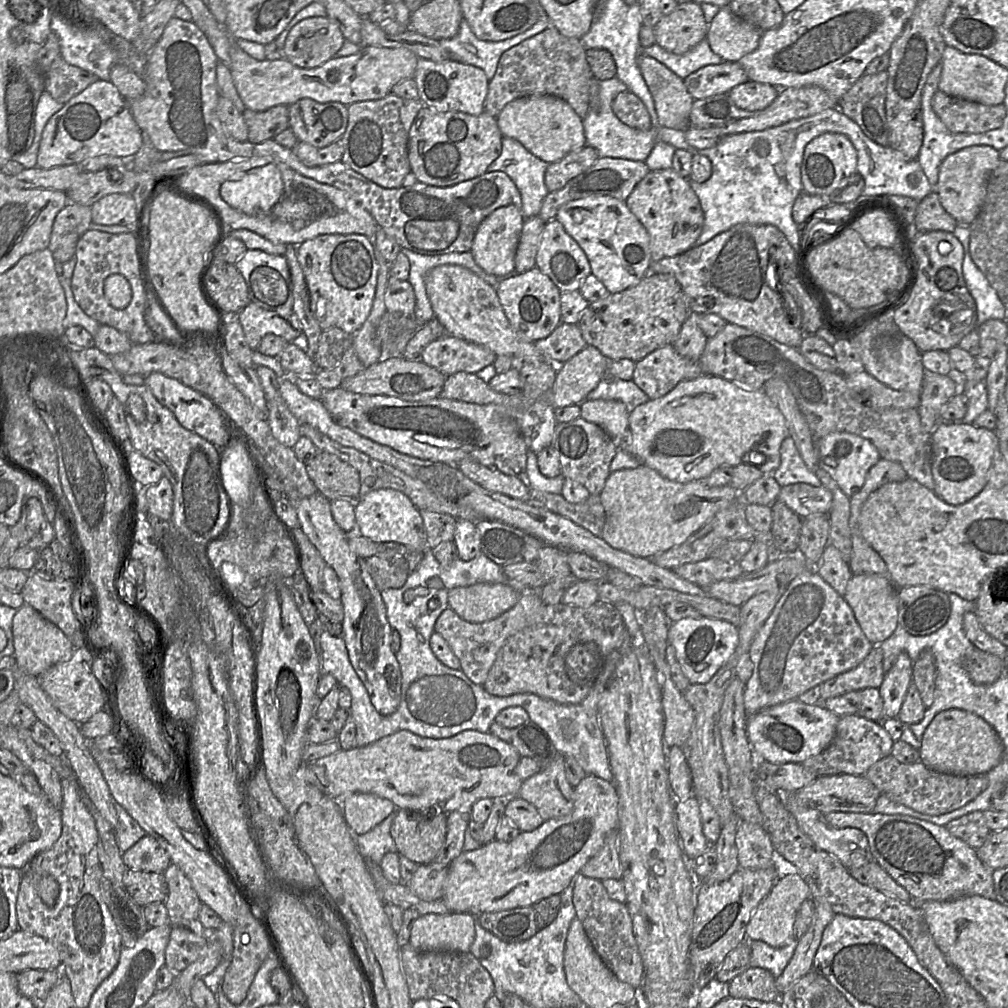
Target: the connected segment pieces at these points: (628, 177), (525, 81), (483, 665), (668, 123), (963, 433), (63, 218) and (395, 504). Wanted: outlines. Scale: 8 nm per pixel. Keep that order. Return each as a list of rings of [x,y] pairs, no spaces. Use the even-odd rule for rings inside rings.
[[[599,157],[598,160],[583,173],[568,181],[561,189],[549,192],[543,200],[539,216],[545,221],[555,219],[557,211],[564,204],[588,196],[611,196],[626,200],[635,186],[649,173],[645,161],[622,158]]]
[[[554,26],[534,35],[505,51],[498,62],[497,70],[489,80],[484,112],[496,117],[511,101],[532,95],[553,95],[565,100],[583,120],[590,108],[590,88],[593,73],[586,60],[586,48],[579,38],[566,37]]]
[[[536,590],[522,592],[517,603],[500,616],[482,623],[468,622],[447,607],[438,617],[434,631],[440,634],[460,660],[460,669],[475,684],[483,686],[497,653],[505,641],[515,633],[541,623],[546,617],[546,603]]]
[[[639,54],[638,66],[654,101],[661,126],[686,131],[690,125],[693,97],[683,79],[658,60]]]
[[[940,423],[931,434],[931,471],[934,493],[944,502],[958,506],[977,496],[986,486],[998,450],[995,430],[972,424]]]
[[[68,203],[55,217],[48,249],[56,262],[68,262],[74,255],[79,238],[90,230],[90,206]]]
[[[378,489],[371,491],[367,493],[366,495],[362,496],[360,499],[356,500],[356,505],[355,505],[355,520],[356,520],[356,527],[355,531],[356,533],[367,537],[375,542],[382,543],[382,542],[398,542],[401,544],[404,544],[408,547],[408,552],[423,552],[423,557],[424,557],[424,551],[428,549],[428,542],[427,542],[427,536],[425,532],[425,527],[424,527],[424,522],[422,518],[422,513],[421,511],[412,503],[412,501],[407,497],[405,494],[403,494],[400,491],[394,490],[394,489]]]

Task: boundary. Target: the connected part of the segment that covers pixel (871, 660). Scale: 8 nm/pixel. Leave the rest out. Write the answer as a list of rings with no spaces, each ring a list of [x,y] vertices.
[[[874,645],[858,666],[821,684],[819,703],[852,691],[865,688],[879,689],[884,677],[883,653],[879,645]]]

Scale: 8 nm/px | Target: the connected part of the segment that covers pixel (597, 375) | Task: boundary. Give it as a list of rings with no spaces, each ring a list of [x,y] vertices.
[[[587,345],[571,359],[557,364],[557,375],[544,401],[554,409],[581,404],[606,377],[610,360],[596,347]]]

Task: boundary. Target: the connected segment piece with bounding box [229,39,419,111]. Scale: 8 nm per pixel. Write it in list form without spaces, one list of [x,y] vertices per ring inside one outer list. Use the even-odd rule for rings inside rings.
[[[231,39],[229,69],[244,106],[253,111],[265,111],[277,105],[290,106],[304,98],[320,103],[341,102],[346,106],[382,99],[400,81],[414,78],[418,60],[405,48],[363,46],[353,55],[334,57],[316,68],[302,68],[286,58],[256,60]]]

